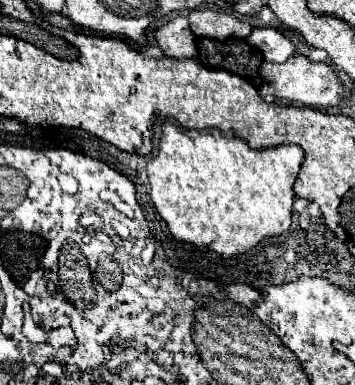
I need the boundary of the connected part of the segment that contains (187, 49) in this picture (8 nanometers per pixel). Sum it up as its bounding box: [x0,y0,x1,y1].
[156,16,196,58]

